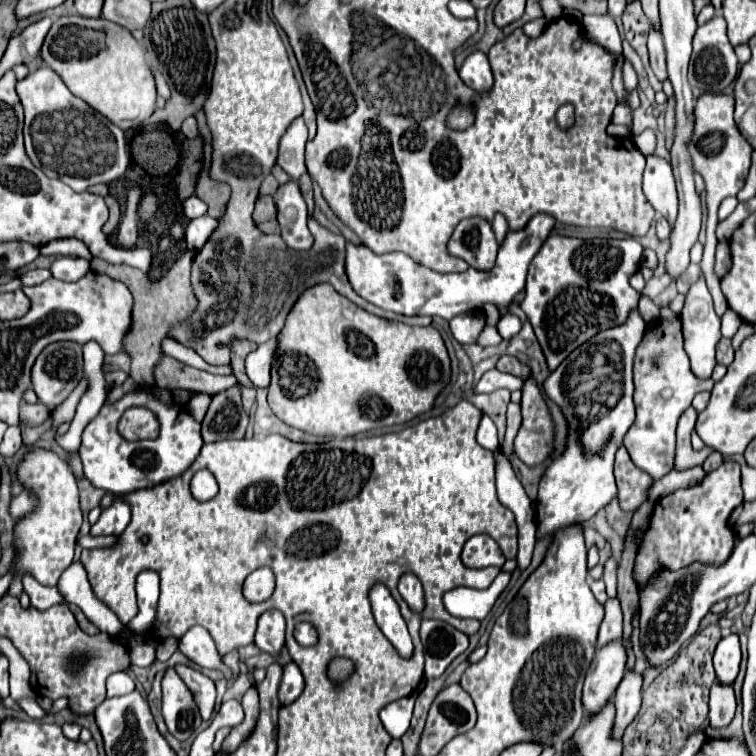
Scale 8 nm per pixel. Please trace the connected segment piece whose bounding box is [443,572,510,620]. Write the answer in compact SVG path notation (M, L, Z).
M500 572L490 588L486 588L486 590L454 588L444 594L443 604L452 616L484 620L488 616L490 608L494 606L496 598L500 596L500 592L508 586L508 582L510 582L510 574Z

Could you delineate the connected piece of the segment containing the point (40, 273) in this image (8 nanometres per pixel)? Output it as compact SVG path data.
M28 270L26 274L20 276L20 282L22 282L22 286L38 286L44 280L48 280L50 276L52 274L48 270Z

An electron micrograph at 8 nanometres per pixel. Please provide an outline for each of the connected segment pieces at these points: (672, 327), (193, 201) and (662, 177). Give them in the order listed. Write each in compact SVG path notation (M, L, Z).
M654 320L652 328L644 334L634 358L634 404L636 420L624 436L624 446L632 462L660 480L674 468L674 442L676 424L680 414L692 404L698 392L712 390L714 380L700 380L690 370L690 360L682 348L682 324L680 320Z
M190 196L190 198L186 198L186 200L182 202L182 208L184 208L184 216L186 216L188 220L192 220L192 218L198 218L198 216L204 216L208 206L206 206L202 200L198 200L196 196Z
M648 156L646 172L644 172L644 194L658 216L664 216L670 226L676 222L678 214L678 196L676 196L676 182L672 180L672 166L658 158Z

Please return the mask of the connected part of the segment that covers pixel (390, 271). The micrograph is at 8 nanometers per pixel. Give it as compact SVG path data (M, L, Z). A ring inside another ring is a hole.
M536 214L524 230L508 232L504 244L498 250L498 260L492 272L476 272L470 268L462 274L440 274L416 264L404 252L374 254L364 244L356 246L352 242L346 242L346 276L358 296L372 302L374 306L404 316L440 316L444 320L450 320L452 316L477 309L486 302L508 306L512 298L524 288L528 266L540 250L542 242L548 238L552 226L552 216Z

